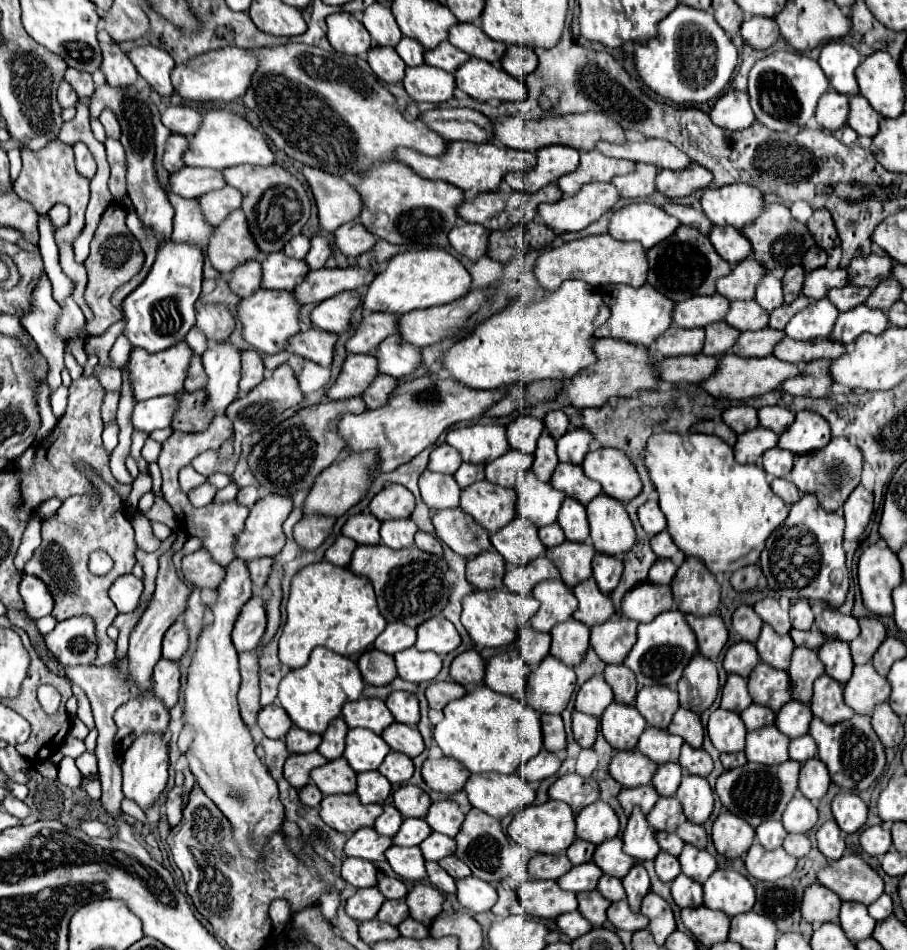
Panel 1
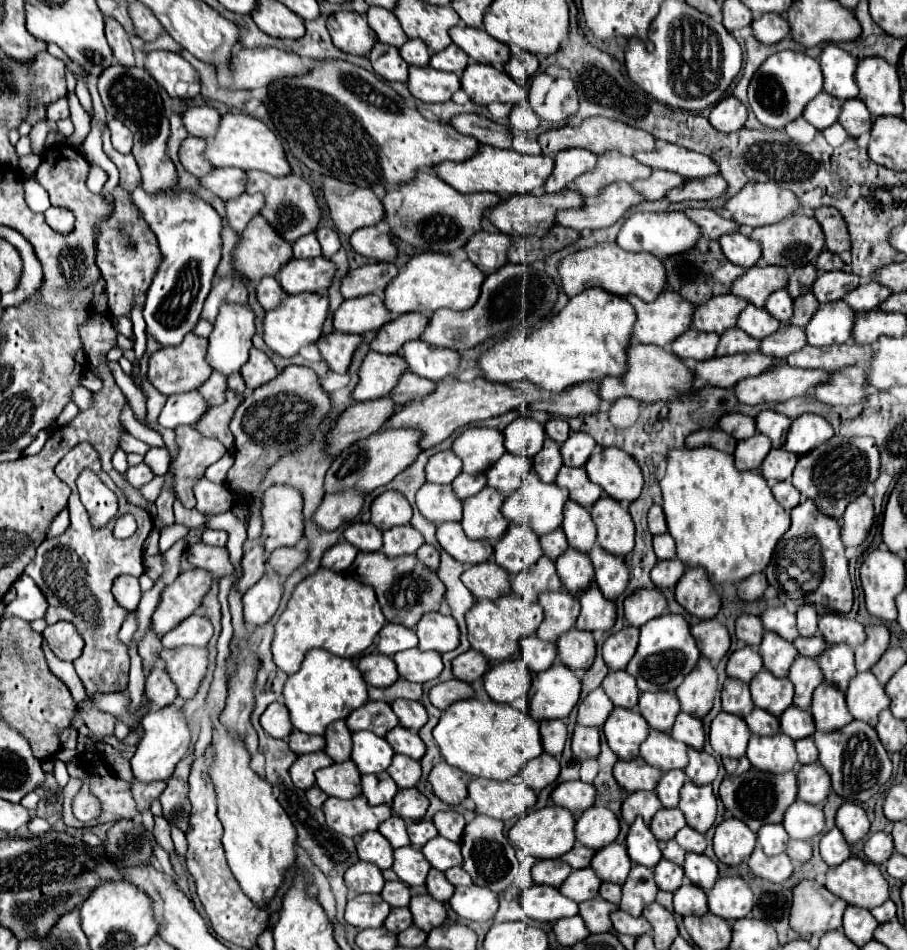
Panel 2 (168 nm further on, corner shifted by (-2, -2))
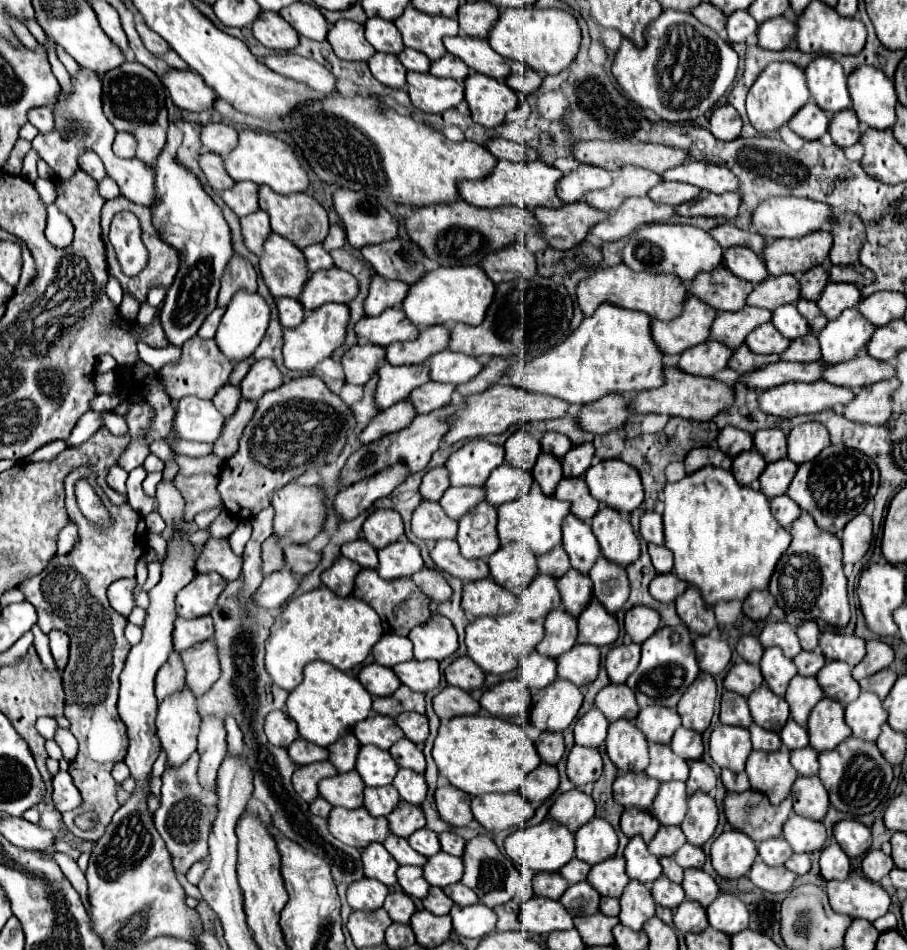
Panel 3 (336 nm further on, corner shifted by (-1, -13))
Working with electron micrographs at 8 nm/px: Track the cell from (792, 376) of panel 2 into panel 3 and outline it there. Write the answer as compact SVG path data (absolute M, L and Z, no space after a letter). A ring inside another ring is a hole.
M824 380L818 382L788 382L782 386L774 386L758 394L758 404L762 412L794 418L800 414L814 414L828 410L836 404L846 404L854 398L850 388L834 386Z

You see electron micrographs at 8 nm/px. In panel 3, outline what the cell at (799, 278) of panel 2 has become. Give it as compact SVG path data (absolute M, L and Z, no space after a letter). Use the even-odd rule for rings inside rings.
M816 266L800 276L800 298L816 302L828 282L826 266Z

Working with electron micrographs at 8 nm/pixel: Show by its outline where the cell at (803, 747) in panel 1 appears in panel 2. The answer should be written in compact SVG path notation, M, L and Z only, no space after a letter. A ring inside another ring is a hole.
M805 737L803 741L795 741L799 763L815 763L817 761L817 747L813 743L813 737Z

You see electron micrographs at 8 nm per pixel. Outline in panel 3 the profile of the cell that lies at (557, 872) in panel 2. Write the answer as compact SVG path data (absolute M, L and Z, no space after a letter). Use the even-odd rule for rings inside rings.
M540 872L534 876L532 884L536 896L546 896L552 900L558 900L568 888L568 882L558 872Z

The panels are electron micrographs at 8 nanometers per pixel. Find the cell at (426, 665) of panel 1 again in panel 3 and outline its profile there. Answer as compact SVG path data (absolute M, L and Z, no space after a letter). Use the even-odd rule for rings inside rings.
M410 660L392 668L402 684L414 692L428 692L440 684L440 670L436 660Z

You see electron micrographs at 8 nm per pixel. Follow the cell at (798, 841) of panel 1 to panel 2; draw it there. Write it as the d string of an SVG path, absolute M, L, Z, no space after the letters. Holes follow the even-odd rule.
M791 839L787 843L787 855L795 863L805 863L805 861L811 859L811 845L807 841L795 841L795 839Z

